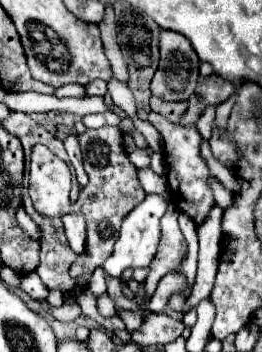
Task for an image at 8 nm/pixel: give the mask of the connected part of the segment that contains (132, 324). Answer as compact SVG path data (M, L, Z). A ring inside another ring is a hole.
M124 311L124 312L119 312L118 315L123 319L127 331L129 333L132 333L133 331L139 329L142 323L142 318L139 314L137 313L132 313L130 311Z

